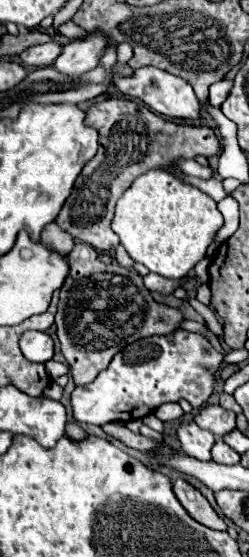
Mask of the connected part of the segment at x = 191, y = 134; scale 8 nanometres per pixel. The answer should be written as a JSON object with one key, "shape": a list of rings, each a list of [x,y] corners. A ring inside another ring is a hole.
{"shape":[[[110,97],[100,103],[94,103],[86,111],[86,123],[98,129],[100,147],[94,159],[84,165],[82,175],[78,175],[70,197],[66,199],[60,215],[56,217],[56,223],[64,231],[68,231],[74,239],[80,239],[104,253],[120,243],[110,227],[110,221],[118,197],[136,177],[140,177],[150,169],[168,167],[172,159],[178,157],[184,159],[192,159],[196,155],[214,157],[220,153],[220,141],[214,129],[174,123],[146,109],[144,103],[130,99]]]}

